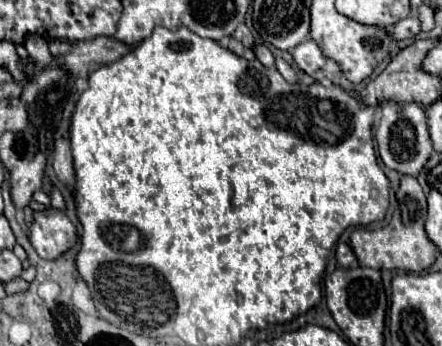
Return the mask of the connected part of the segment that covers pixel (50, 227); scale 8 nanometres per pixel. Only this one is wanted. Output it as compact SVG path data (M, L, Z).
M49 206L47 210L33 212L29 240L41 258L53 260L75 244L77 230L63 210Z

